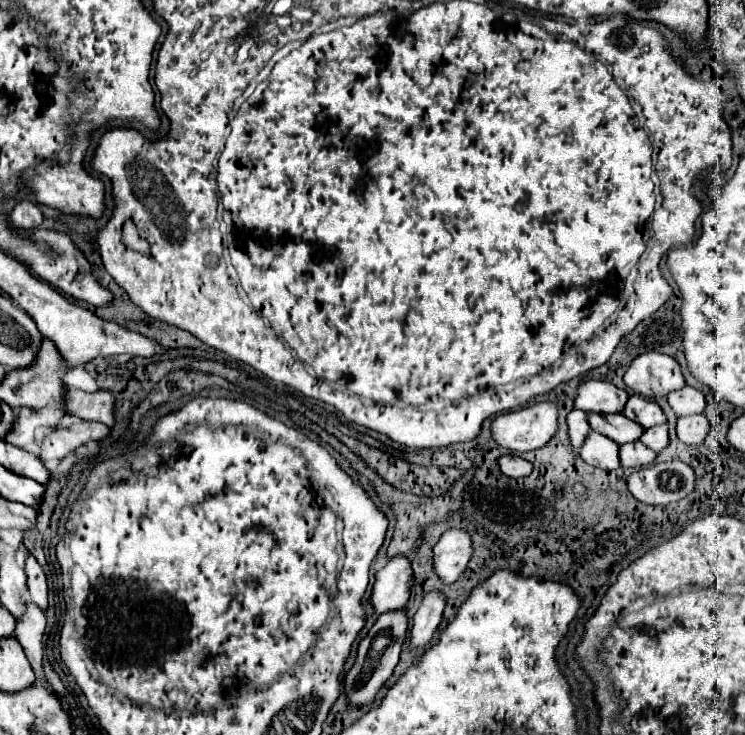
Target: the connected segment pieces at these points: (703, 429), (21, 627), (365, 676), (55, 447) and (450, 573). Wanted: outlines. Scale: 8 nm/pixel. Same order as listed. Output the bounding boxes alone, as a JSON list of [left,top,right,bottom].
[[676,414,710,446],[14,602,52,690],[342,610,408,708],[42,422,110,470],[434,530,472,586]]

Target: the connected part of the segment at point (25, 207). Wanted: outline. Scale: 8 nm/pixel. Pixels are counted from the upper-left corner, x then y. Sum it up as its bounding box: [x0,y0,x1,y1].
[10,198,42,230]

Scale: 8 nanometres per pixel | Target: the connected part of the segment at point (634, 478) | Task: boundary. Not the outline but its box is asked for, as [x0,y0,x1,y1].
[628,460,694,506]

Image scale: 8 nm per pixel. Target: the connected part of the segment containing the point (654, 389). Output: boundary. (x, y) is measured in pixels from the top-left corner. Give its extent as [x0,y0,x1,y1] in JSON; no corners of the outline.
[624,352,686,400]

